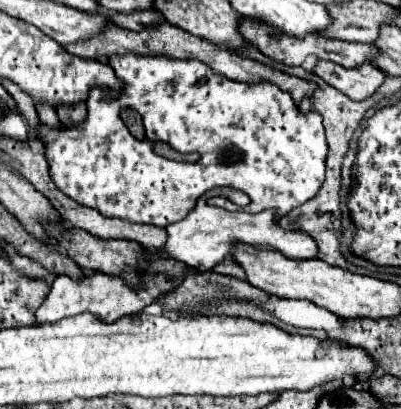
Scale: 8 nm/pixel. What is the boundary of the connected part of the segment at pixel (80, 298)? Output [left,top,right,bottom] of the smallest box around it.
[35,272,181,324]

